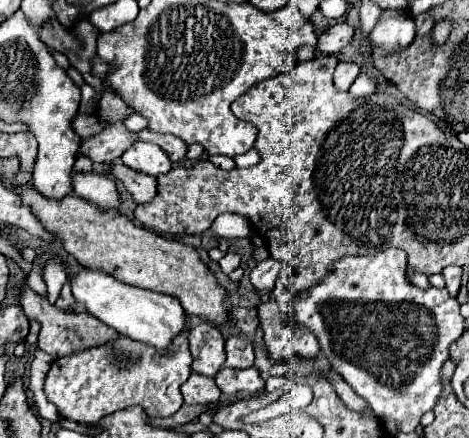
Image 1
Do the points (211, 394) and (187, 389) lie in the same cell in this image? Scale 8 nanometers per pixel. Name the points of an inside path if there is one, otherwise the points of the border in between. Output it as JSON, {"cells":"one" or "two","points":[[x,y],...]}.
{"cells":"one","points":[[197,398]]}

